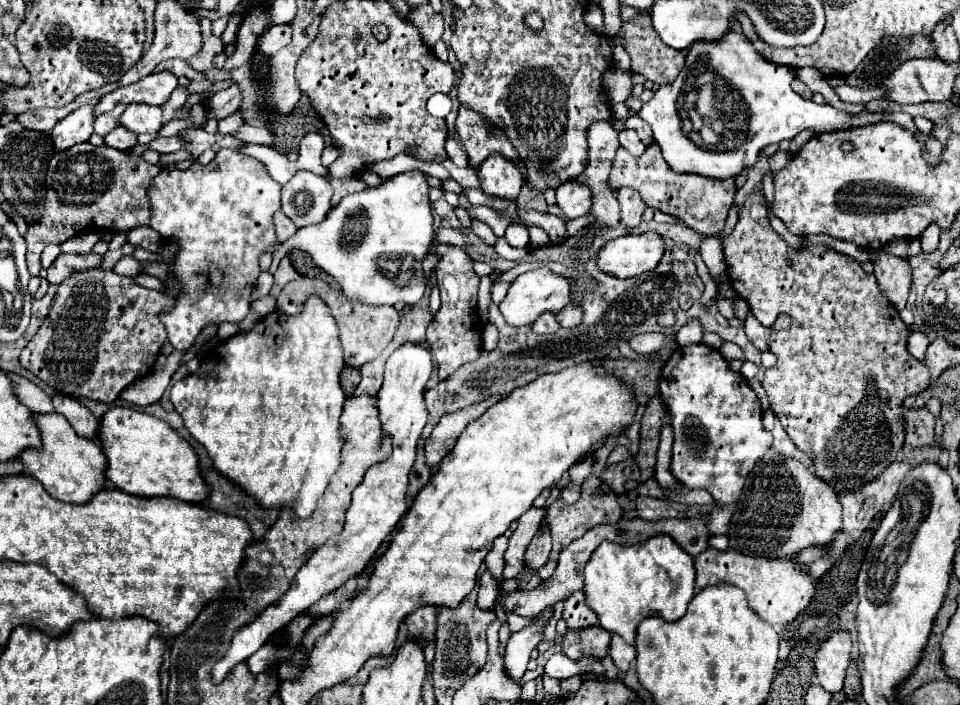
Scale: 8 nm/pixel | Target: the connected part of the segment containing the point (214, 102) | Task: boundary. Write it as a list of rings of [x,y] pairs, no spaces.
[[[231,84],[225,90],[215,92],[209,100],[207,100],[207,108],[209,108],[209,118],[225,118],[225,114],[231,114],[233,110],[237,110],[243,102],[243,94],[241,88],[237,84]]]

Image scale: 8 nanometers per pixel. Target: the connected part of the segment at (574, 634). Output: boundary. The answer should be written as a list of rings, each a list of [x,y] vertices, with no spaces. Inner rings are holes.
[[[601,626],[567,630],[561,640],[561,648],[571,660],[577,660],[581,656],[603,658],[609,652],[609,644],[611,644],[611,634]]]

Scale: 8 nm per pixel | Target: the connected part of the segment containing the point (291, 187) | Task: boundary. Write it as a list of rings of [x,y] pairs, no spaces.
[[[297,172],[283,186],[281,210],[297,224],[297,228],[317,224],[331,208],[333,188],[325,176],[313,172]]]

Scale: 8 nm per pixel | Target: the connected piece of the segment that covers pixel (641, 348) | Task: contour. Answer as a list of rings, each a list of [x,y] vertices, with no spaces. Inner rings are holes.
[[[639,334],[629,340],[629,346],[637,354],[653,354],[665,346],[679,346],[677,334]]]

